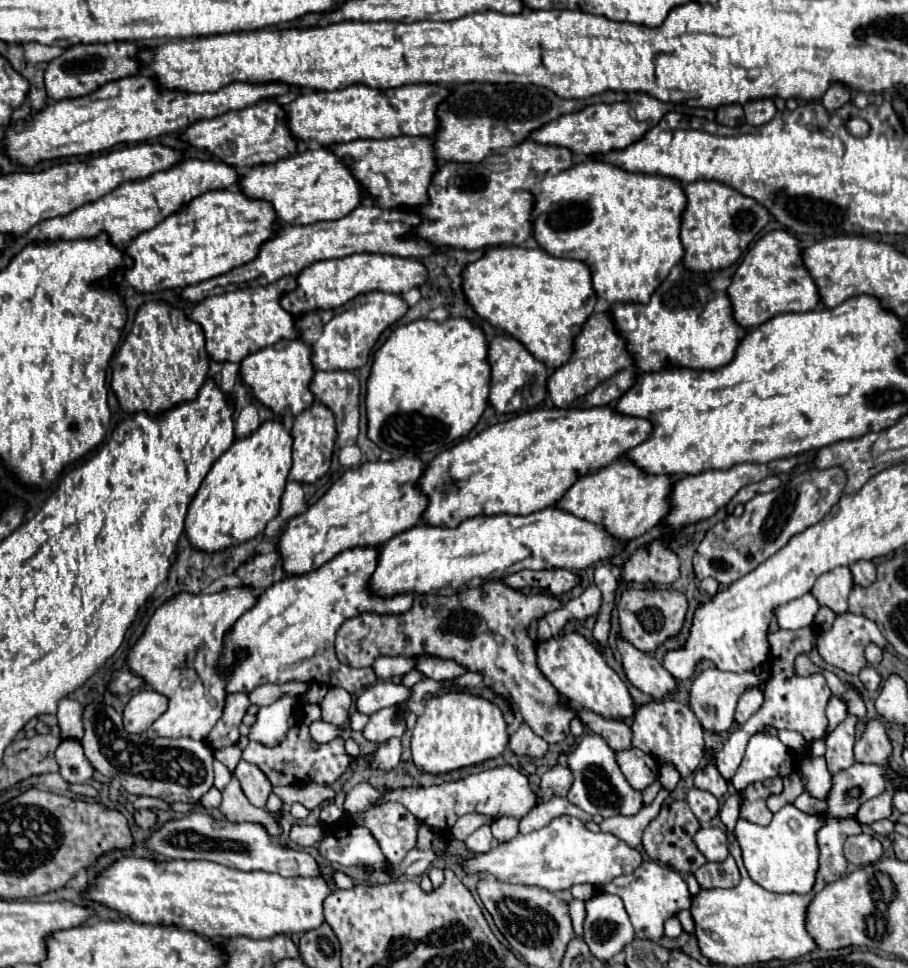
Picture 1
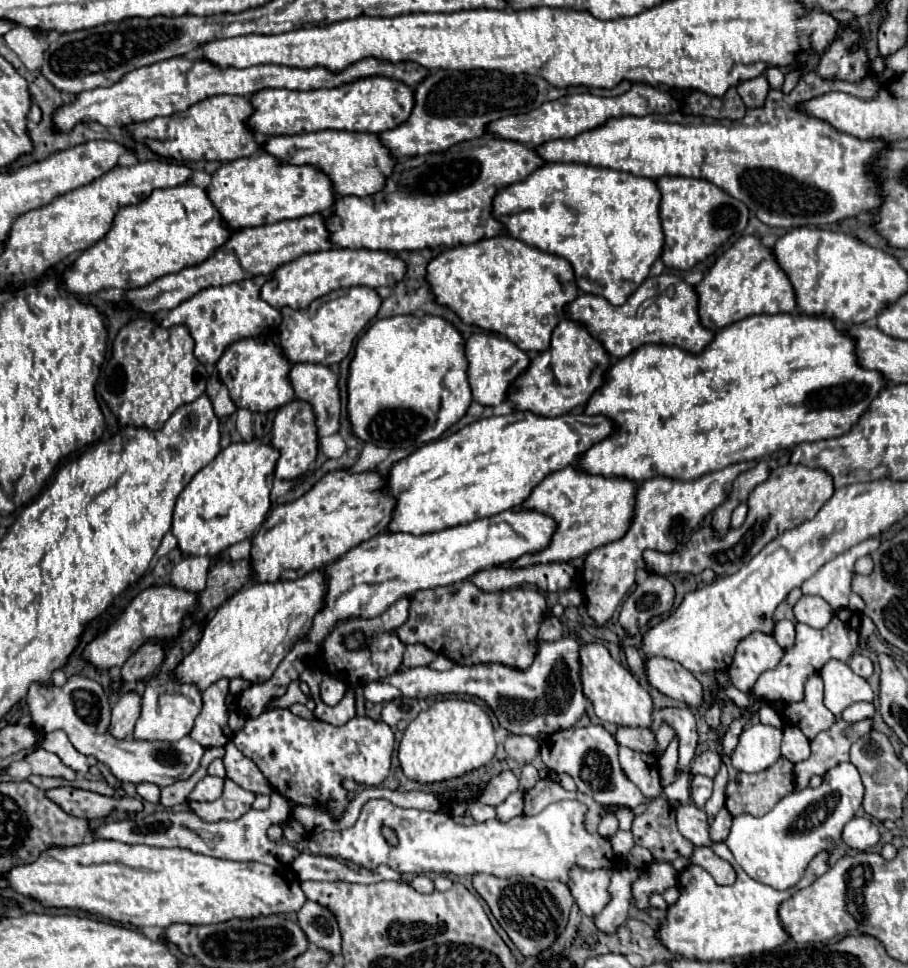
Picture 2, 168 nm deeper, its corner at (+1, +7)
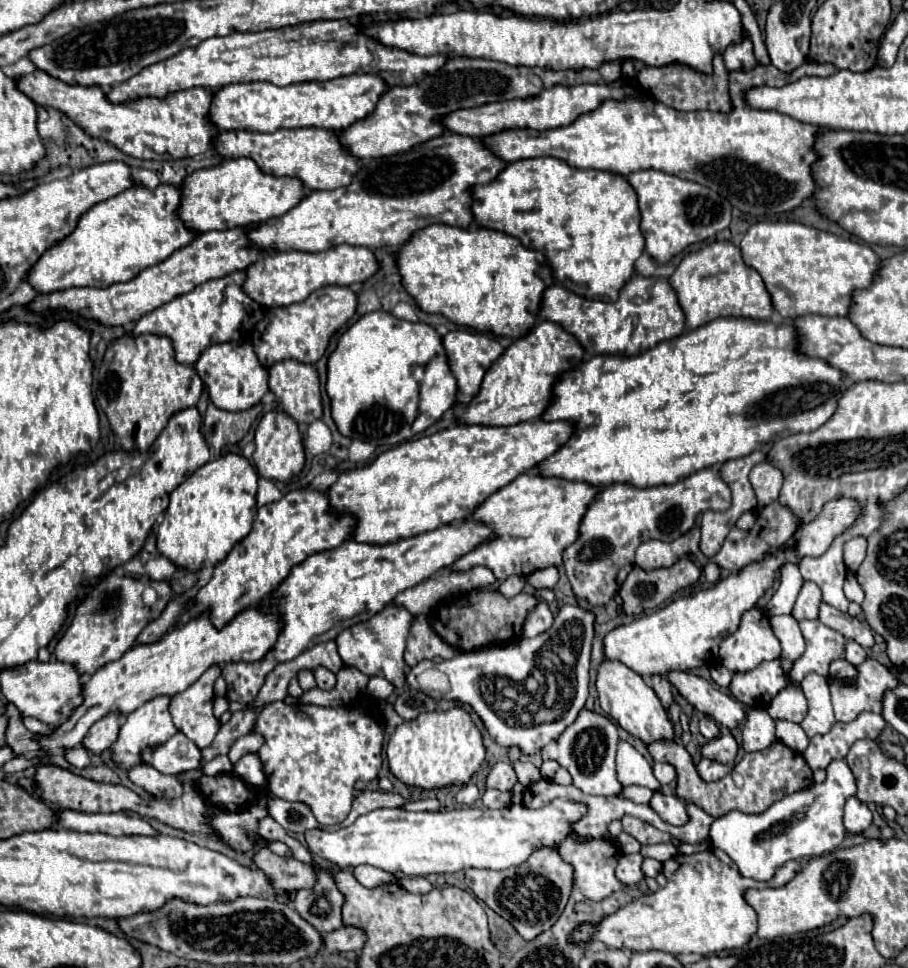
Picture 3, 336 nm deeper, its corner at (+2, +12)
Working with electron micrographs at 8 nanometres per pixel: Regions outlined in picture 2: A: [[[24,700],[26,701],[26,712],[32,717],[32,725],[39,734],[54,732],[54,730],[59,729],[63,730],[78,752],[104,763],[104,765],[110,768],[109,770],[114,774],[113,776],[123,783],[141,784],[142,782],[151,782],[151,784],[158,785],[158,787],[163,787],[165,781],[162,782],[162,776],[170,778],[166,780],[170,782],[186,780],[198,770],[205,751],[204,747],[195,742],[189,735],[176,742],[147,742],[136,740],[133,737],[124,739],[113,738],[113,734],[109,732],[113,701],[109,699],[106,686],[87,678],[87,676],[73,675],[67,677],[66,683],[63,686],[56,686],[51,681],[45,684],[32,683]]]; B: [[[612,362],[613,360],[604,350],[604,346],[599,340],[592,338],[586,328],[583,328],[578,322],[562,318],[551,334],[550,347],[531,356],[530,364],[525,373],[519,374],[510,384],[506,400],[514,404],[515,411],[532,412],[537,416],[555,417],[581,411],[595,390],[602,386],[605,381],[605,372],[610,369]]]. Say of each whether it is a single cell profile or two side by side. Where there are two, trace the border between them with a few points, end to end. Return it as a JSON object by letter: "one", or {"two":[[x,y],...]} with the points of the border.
{"A":"one","B":"one"}

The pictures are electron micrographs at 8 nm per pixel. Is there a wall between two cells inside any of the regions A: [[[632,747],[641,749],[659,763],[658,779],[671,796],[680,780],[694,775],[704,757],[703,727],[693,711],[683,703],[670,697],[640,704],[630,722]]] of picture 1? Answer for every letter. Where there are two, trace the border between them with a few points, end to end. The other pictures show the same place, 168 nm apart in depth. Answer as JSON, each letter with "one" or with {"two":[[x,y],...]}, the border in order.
{"A":{"two":[[660,766],[662,764],[670,764],[682,779]]}}

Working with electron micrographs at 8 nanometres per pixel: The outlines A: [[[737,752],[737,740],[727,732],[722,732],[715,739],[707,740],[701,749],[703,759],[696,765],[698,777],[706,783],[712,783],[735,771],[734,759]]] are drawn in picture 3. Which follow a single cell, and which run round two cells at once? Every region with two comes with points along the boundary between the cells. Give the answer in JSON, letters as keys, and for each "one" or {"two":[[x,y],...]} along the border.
{"A":{"two":[[703,759],[708,758],[720,764],[733,764]]}}

